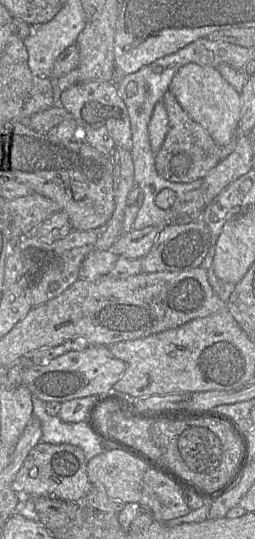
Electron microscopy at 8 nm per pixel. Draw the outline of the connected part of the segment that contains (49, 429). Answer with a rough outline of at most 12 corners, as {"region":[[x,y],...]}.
{"region":[[32,395],[41,442],[81,448],[87,462],[104,451],[83,422],[66,423]]}

